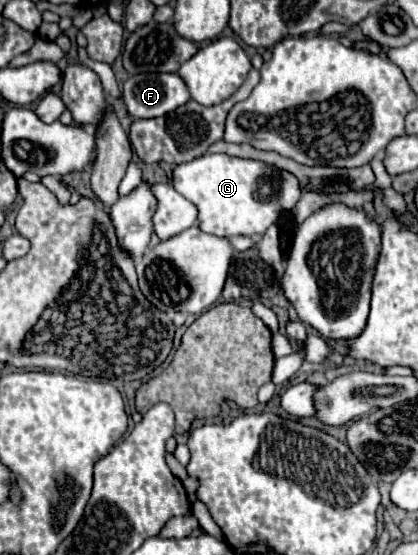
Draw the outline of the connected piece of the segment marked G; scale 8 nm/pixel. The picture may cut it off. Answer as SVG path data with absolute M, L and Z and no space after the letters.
M204 153L188 163L180 163L172 175L174 189L198 207L202 231L232 237L260 237L282 211L290 211L300 195L298 179L282 169L254 159L240 159L224 153Z

